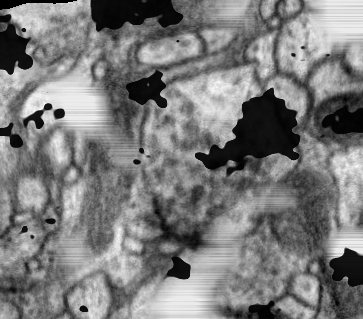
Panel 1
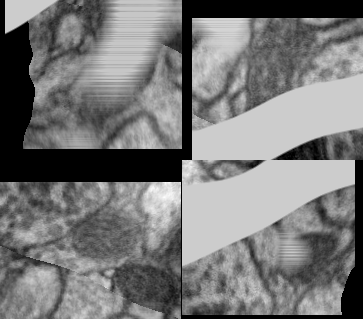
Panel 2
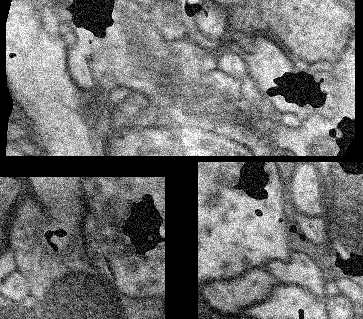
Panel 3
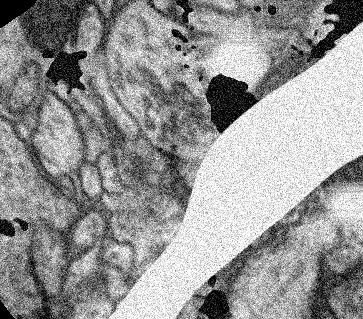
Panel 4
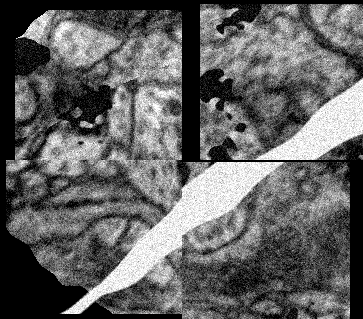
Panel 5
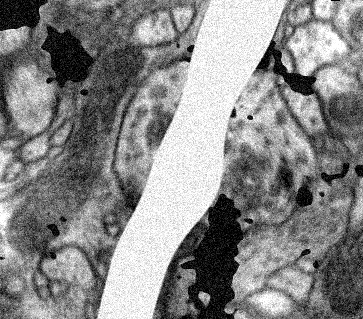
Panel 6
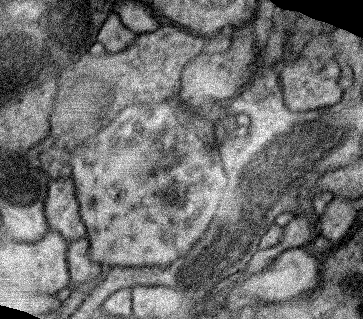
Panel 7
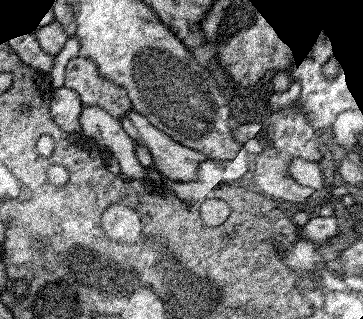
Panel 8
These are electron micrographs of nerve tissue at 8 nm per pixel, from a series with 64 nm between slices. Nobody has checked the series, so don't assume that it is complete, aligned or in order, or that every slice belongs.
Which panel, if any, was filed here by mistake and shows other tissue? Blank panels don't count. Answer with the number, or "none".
8

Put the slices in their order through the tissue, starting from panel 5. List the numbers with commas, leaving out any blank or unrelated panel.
5, 6, 7, 2, 1, 3, 4

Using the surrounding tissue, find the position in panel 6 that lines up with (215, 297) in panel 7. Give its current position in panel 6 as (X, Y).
(89, 44)

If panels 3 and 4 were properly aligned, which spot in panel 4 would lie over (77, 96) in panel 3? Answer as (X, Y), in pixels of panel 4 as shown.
(234, 307)

